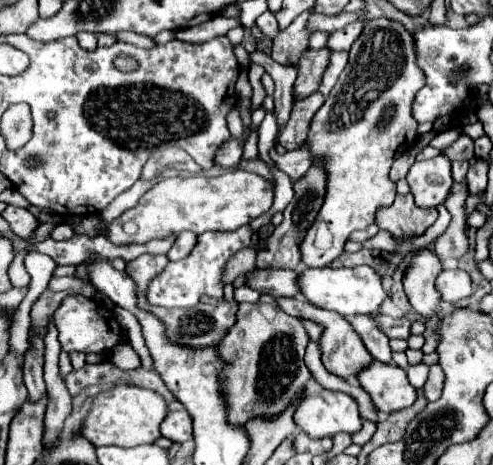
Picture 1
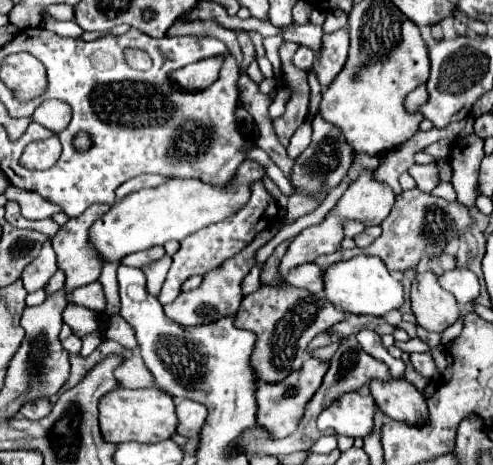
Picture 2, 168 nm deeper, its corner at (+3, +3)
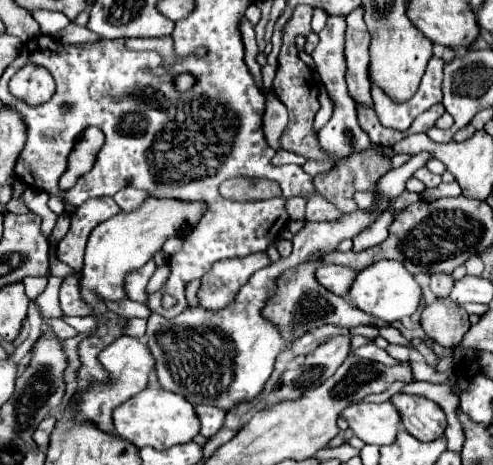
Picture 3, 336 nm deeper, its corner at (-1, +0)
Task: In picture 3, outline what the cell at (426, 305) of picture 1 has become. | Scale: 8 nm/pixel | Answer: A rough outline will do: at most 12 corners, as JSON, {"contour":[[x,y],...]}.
{"contour":[[435,297],[421,313],[429,339],[455,347],[471,327],[467,311]]}

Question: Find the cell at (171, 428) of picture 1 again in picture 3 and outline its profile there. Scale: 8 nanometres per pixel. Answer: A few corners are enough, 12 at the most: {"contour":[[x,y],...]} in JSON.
{"contour":[[197,405],[203,437],[223,425],[225,411],[211,405]]}

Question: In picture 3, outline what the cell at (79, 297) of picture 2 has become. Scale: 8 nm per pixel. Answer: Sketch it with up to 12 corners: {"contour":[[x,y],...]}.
{"contour":[[75,277],[63,281],[63,313],[69,317],[89,317],[91,305],[81,299]]}

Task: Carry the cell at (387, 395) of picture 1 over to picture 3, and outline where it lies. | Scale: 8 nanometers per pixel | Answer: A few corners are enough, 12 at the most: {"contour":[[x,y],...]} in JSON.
{"contour":[[397,393],[403,427],[435,441],[447,427],[443,409],[423,395]]}

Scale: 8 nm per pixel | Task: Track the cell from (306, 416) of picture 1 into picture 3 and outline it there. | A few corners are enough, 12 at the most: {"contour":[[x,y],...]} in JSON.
{"contour":[[391,401],[355,403],[341,417],[363,443],[389,445],[401,427]]}

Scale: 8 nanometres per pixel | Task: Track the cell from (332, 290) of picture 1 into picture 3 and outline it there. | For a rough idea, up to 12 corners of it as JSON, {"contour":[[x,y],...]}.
{"contour":[[381,259],[357,271],[345,299],[387,323],[417,311],[421,287]]}

